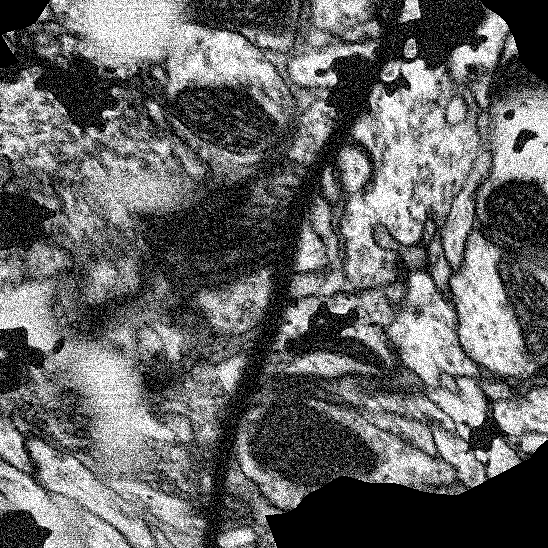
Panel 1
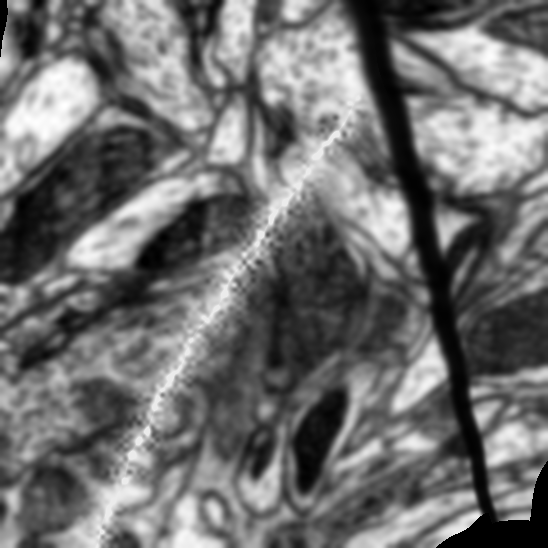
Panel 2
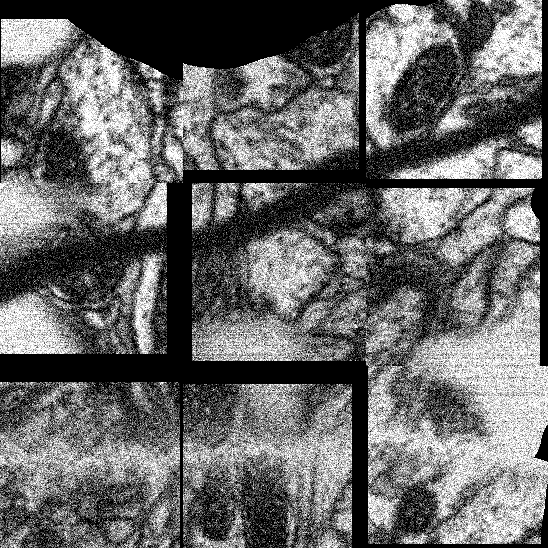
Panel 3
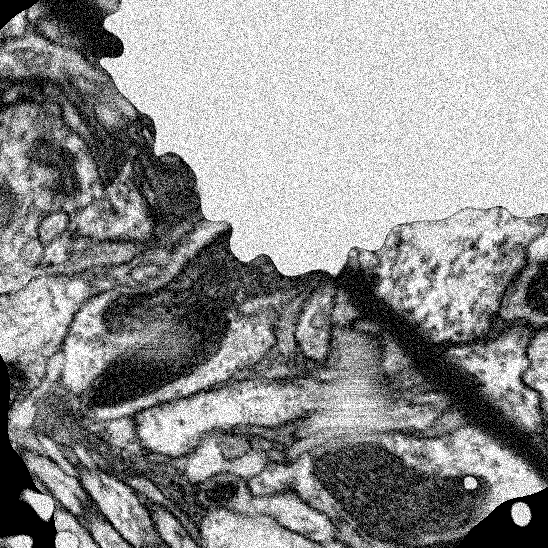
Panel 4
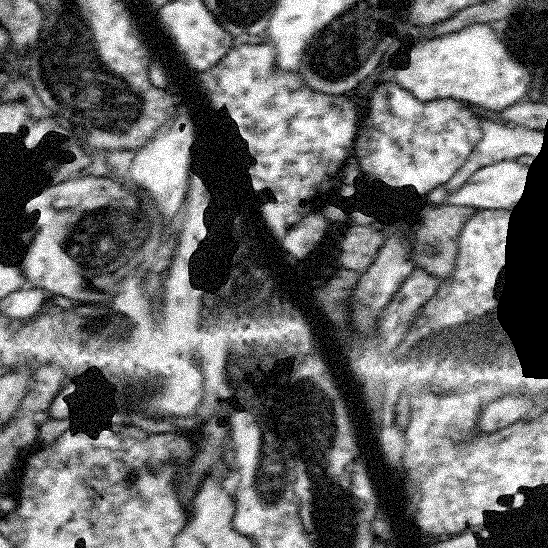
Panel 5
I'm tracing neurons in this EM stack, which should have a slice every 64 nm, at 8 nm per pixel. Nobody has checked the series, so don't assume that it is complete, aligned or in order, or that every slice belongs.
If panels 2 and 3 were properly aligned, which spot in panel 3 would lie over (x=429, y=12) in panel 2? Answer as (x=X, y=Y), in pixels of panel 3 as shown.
(x=432, y=103)

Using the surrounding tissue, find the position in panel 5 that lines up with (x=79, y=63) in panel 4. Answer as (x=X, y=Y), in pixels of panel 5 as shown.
(x=25, y=413)

